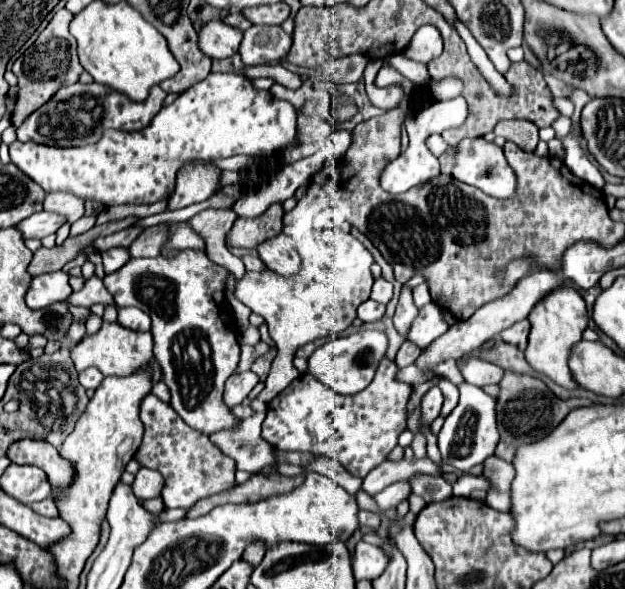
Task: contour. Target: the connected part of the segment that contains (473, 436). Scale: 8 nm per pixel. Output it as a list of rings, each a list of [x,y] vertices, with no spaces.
[[[467,382],[459,384],[459,404],[447,416],[441,432],[439,432],[439,450],[447,464],[455,466],[457,470],[469,472],[475,464],[483,464],[493,452],[499,442],[497,422],[495,422],[495,398],[487,396],[481,388],[471,386]]]

